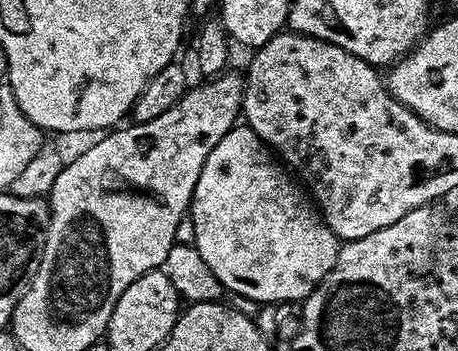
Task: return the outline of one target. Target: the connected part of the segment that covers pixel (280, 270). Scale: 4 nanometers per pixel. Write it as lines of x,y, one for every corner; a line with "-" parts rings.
245,124
234,125
227,136
223,136
223,140
211,148
195,184
191,222
192,218
191,242
196,246
199,256
207,260
207,268
215,272
226,291
234,290
253,302
293,304
289,302
296,298
297,301
304,300
323,280
323,276
331,272
337,259
339,240
315,209
306,191
278,161
273,151
262,143
261,137

